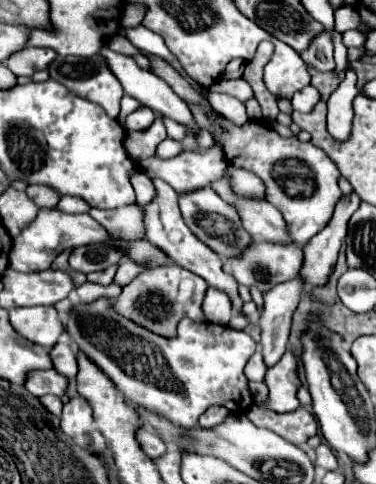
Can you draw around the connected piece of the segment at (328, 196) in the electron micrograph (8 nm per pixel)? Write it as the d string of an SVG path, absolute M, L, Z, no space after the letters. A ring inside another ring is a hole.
M228 118L224 122L228 124L228 136L224 136L228 164L256 174L264 182L266 200L282 212L290 238L300 246L308 244L308 240L328 224L342 196L336 164L312 142L300 142L296 136L282 138L264 120L248 120L244 126L236 126Z

